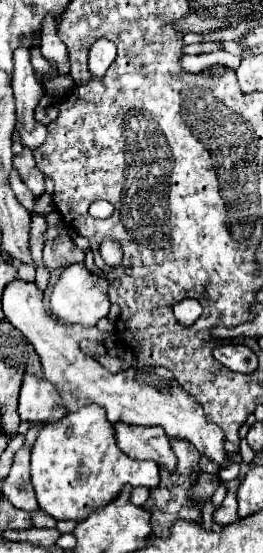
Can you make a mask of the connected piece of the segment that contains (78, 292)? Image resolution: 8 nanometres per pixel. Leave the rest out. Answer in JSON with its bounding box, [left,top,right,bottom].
[50,264,110,326]

